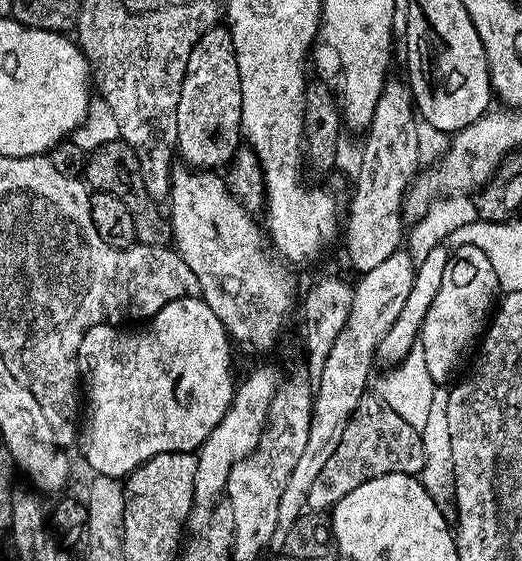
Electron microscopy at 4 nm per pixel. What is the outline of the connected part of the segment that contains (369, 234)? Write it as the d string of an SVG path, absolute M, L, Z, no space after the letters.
M395 77L387 78L386 84L384 85L384 89L380 93L380 101L376 103L376 111L373 114L373 121L371 121L369 128L367 130L366 143L363 142L362 145L362 159L360 165L360 173L354 176L354 191L352 193L352 197L350 199L350 205L348 207L348 221L346 223L346 255L349 261L352 263L353 267L356 269L355 272L362 274L371 269L376 269L377 266L381 264L381 262L386 261L388 257L392 256L397 252L404 241L404 220L402 218L402 203L406 196L406 191L413 183L417 173L419 172L421 166L421 159L419 157L419 149L417 148L417 128L418 124L418 114L414 106L414 97L410 94L409 86L405 82L402 83L398 79L394 79Z

